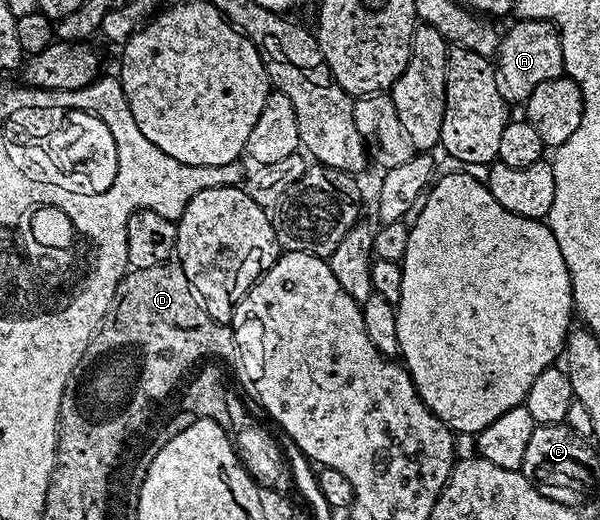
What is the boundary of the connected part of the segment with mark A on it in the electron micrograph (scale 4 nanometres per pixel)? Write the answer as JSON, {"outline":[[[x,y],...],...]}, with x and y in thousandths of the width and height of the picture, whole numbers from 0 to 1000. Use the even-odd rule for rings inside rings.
{"outline":[[[863,37],[858,42],[830,83],[828,133],[842,181],[853,194],[872,196],[900,158],[940,144],[942,121],[933,63],[917,40]]]}

